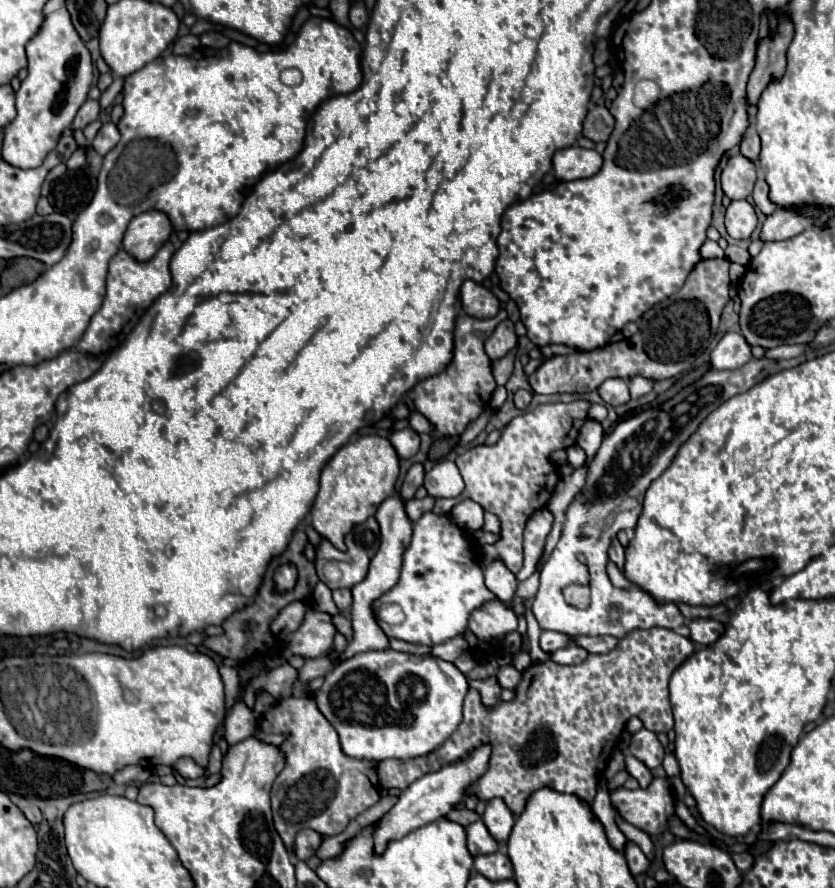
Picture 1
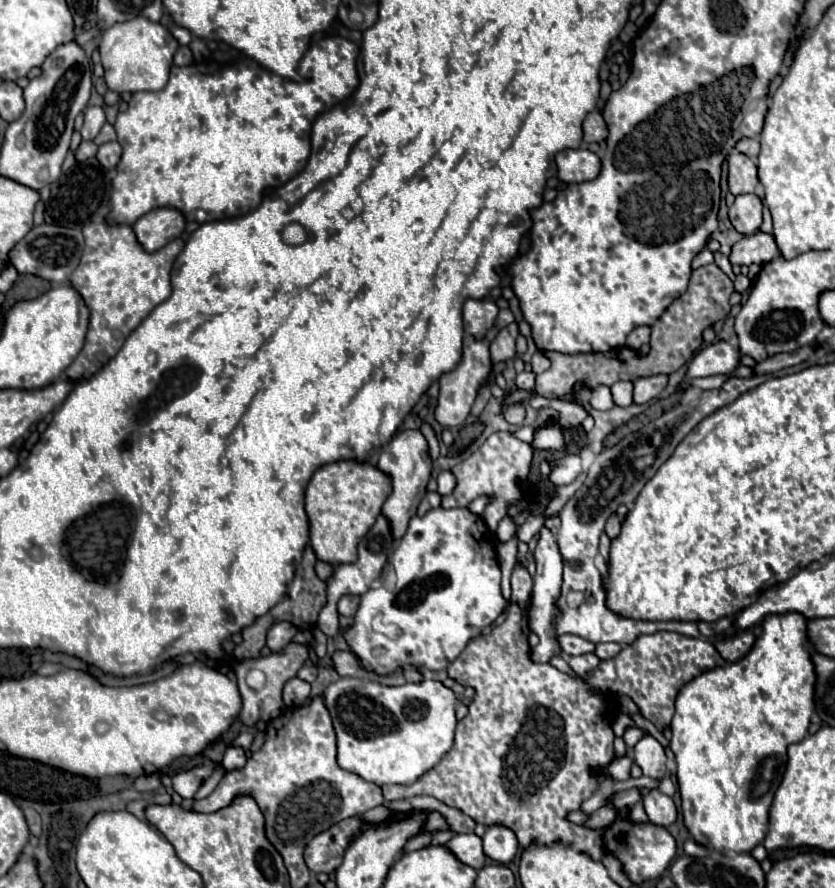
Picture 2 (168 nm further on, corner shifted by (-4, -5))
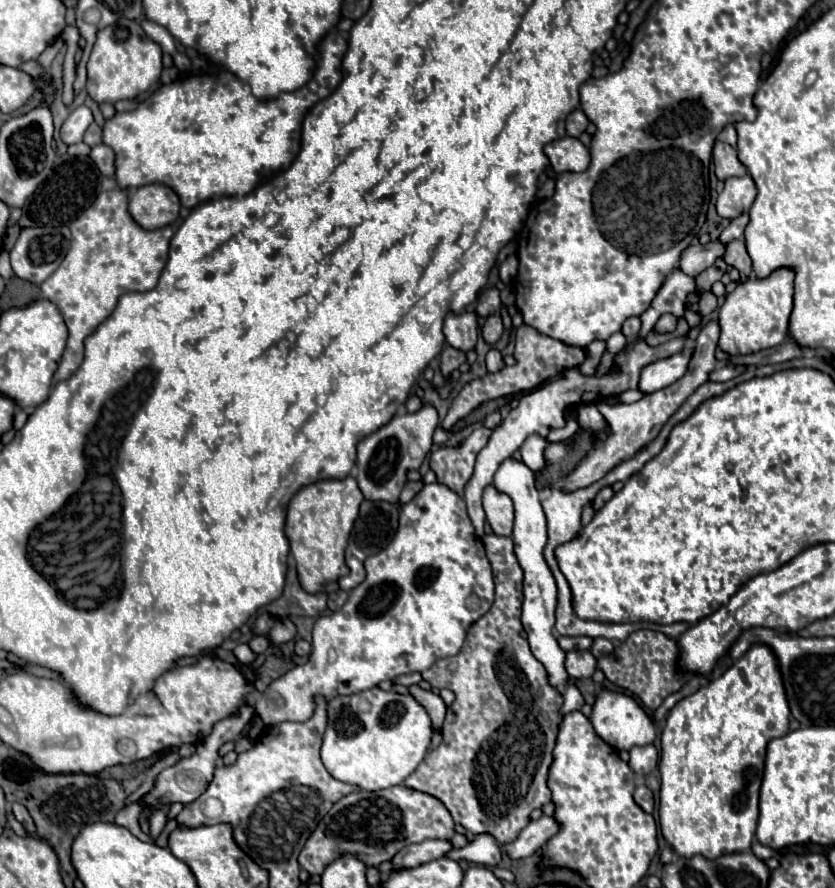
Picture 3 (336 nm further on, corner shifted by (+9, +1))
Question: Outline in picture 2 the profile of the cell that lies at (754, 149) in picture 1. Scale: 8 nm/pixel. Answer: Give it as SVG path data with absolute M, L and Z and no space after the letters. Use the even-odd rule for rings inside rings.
M745 137L745 139L741 139L741 141L737 143L737 149L739 149L741 153L745 153L749 159L755 161L757 155L759 155L759 149L761 149L761 147L759 147L759 139L757 139L757 137L753 137L753 139L747 139L747 137Z

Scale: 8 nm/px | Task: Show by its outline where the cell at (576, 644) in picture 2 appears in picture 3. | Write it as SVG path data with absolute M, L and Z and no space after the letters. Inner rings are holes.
M558 637L558 643L564 651L578 651L578 649L590 649L592 647L590 637Z

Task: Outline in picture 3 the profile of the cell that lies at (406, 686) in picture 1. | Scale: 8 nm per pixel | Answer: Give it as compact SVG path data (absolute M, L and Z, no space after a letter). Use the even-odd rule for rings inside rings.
M374 687L350 697L336 697L328 703L322 763L338 781L364 791L380 791L404 783L424 759L430 739L430 717L416 699Z

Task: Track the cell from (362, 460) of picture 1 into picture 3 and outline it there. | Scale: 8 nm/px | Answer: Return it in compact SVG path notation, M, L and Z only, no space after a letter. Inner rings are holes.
M346 477L342 481L328 479L302 487L288 505L284 533L290 543L290 553L296 561L296 571L300 585L306 593L318 593L326 583L338 581L348 575L350 569L344 563L344 549L358 517L358 507L364 501L362 491L354 477Z

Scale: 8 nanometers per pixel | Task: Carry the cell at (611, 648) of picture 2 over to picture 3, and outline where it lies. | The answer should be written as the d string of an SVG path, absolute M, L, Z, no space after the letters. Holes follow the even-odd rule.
M594 639L594 645L590 651L592 651L592 655L596 655L596 659L600 659L600 657L610 655L614 651L614 645L608 639Z

